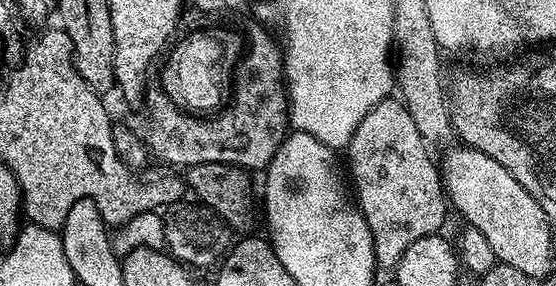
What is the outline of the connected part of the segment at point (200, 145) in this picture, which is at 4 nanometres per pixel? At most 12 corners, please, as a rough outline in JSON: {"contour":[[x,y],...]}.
{"contour":[[251,32],[213,117],[145,91],[167,167],[265,171],[288,133],[279,39]]}

